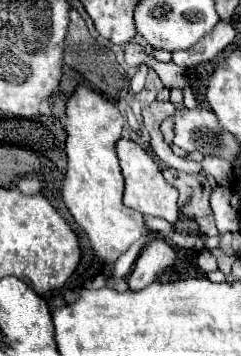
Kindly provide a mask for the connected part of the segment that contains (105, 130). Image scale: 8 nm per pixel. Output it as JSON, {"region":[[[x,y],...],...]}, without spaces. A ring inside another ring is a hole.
{"region":[[[76,86],[66,102],[66,156],[68,170],[62,182],[62,198],[76,224],[90,238],[92,250],[104,264],[112,264],[132,242],[142,236],[142,214],[122,204],[124,178],[118,166],[114,144],[124,128],[124,116],[118,106],[86,86]]]}

